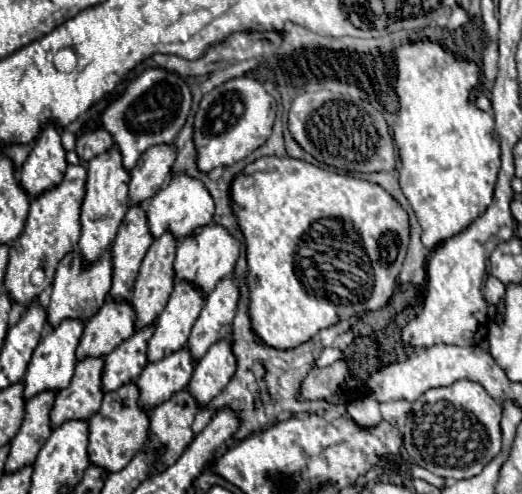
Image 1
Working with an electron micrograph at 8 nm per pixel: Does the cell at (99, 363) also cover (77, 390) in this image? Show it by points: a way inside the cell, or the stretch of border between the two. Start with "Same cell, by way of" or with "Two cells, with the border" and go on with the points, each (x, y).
Same cell, by way of (91, 383), (76, 384)

